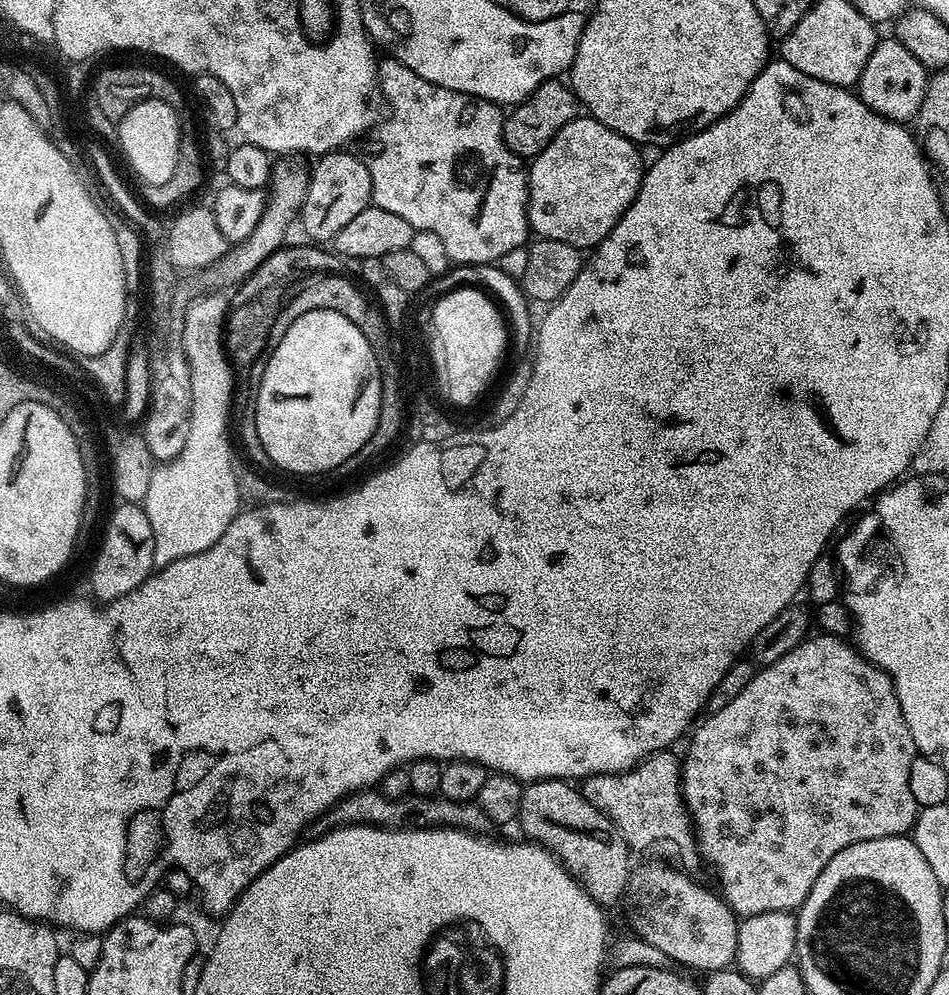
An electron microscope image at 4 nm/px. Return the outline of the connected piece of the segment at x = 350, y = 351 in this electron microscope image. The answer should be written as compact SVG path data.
M310 310L310 314L294 318L290 330L271 345L263 366L262 386L258 386L258 398L254 401L254 423L265 454L278 467L288 472L335 473L336 468L358 454L374 434L380 404L379 366L367 340L367 331L350 322L350 318L334 314L334 310Z

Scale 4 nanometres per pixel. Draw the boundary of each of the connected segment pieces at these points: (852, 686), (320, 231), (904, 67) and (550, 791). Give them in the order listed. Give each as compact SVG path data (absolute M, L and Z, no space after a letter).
M809 635L807 640L794 646L790 654L782 654L778 662L763 665L752 675L750 683L742 689L742 694L736 695L731 702L726 702L722 710L705 715L699 721L700 729L698 724L691 733L693 736L688 744L688 753L683 753L682 756L684 805L688 807L688 814L692 818L699 855L703 859L705 856L716 867L716 876L720 879L719 891L737 917L799 909L810 894L814 882L818 882L818 874L826 870L826 862L830 862L834 854L846 850L846 846L874 838L908 836L915 826L918 805L914 802L914 794L910 794L910 762L914 762L918 753L910 734L910 726L906 726L906 718L902 714L892 679L878 665L871 664L863 652L853 645L852 649L848 642L839 636Z
M348 150L326 152L313 164L316 165L310 168L308 189L306 190L304 204L298 213L298 224L299 227L304 227L304 232L310 239L330 242L336 237L338 230L342 230L342 226L347 226L357 214L362 214L362 210L366 210L372 204L370 170L359 155L357 157L351 156Z
M881 39L870 54L870 62L866 62L862 70L858 95L863 104L870 106L870 110L882 114L886 119L912 122L922 106L929 75L929 69L922 62L918 62L918 58L910 54L910 50L906 50L901 40Z
M537 780L529 783L521 794L521 806L518 825L525 832L527 839L533 844L540 844L547 852L553 852L569 874L580 883L601 906L616 904L625 899L628 891L628 843L618 834L618 830L610 822L610 818L602 815L597 808L590 806L579 787L566 780Z

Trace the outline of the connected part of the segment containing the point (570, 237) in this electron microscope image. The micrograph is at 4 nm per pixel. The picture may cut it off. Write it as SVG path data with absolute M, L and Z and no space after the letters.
M587 114L577 115L554 137L538 155L531 157L526 168L528 174L528 227L537 237L558 242L570 242L570 246L591 250L603 242L606 234L614 230L622 214L634 202L644 180L646 165L637 145L622 134L602 126Z

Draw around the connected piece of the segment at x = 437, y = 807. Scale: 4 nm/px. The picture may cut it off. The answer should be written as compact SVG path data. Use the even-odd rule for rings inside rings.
M365 790L351 792L343 796L334 806L330 806L321 816L316 817L308 825L306 832L309 837L315 838L333 832L335 828L345 828L355 824L374 824L377 828L462 828L477 834L488 834L493 831L494 825L490 818L480 809L476 800L454 802L445 796L387 796L380 790Z

